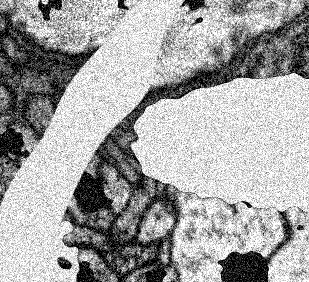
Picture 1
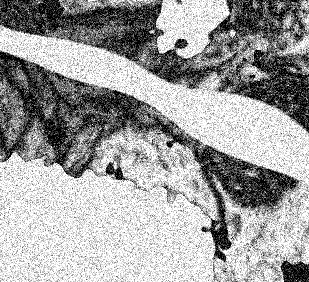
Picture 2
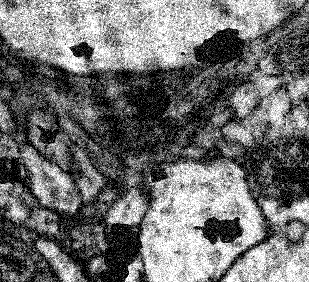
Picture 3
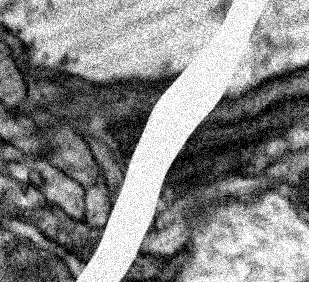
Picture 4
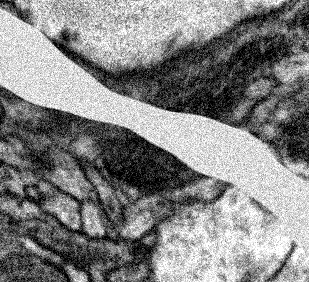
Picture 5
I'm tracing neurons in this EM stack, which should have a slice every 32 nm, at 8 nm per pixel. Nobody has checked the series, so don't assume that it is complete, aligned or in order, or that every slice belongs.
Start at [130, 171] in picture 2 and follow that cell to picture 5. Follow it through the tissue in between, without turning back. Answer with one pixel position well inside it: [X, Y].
[209, 250]

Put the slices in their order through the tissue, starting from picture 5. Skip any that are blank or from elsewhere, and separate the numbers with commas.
5, 4, 3, 1, 2

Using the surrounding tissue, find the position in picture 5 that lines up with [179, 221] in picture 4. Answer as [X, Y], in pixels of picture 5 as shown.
[144, 212]

